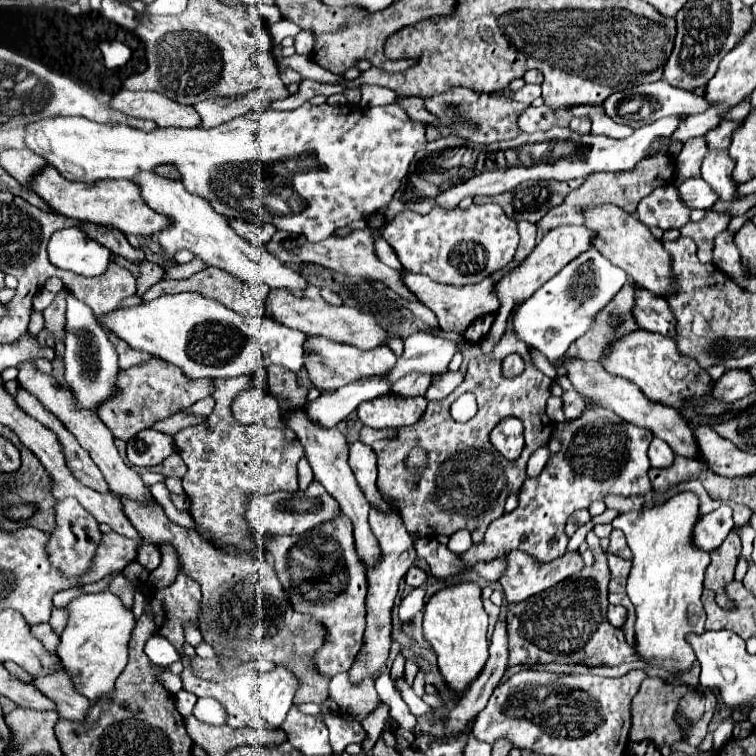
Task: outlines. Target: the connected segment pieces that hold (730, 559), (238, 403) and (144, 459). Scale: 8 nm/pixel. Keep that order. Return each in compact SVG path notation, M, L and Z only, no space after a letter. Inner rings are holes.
M731 532L725 538L725 542L711 552L711 562L705 572L705 588L715 590L719 604L725 608L731 608L731 602L729 598L725 598L723 588L727 582L733 582L733 568L739 552L741 552L741 540L735 532Z
M253 374L253 386L239 394L235 398L233 406L233 418L241 424L265 424L267 428L279 428L285 430L285 424L279 416L279 406L275 396L267 394L263 390L263 374Z
M145 428L135 438L127 442L127 458L135 466L155 466L161 464L165 458L169 458L175 452L173 436Z

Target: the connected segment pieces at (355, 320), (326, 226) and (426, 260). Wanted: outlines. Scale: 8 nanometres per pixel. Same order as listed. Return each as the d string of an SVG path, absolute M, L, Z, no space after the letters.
M307 286L303 290L303 296L295 296L291 290L285 290L285 288L275 288L275 290L269 290L269 296L267 296L267 302L265 302L265 310L267 314L271 314L277 322L289 326L289 328L295 328L295 330L301 330L305 336L325 336L333 342L343 342L343 344L353 344L357 348L363 348L363 350L371 350L379 344L385 344L387 340L387 334L385 330L381 330L373 316L357 310L357 308L349 308L349 306L331 306L327 304L321 294L319 294L319 288L317 286Z
M303 104L301 108L291 110L291 112L279 112L279 110L247 112L245 116L233 118L231 122L225 122L219 128L209 128L209 130L203 130L203 128L157 128L153 132L143 132L143 130L137 130L131 126L103 126L103 124L91 122L87 118L81 118L81 116L53 116L53 118L45 118L45 120L39 120L39 122L25 126L25 144L35 154L43 156L47 160L47 164L57 168L59 174L63 174L63 178L77 180L77 182L95 182L101 178L127 178L127 180L131 180L135 174L139 174L143 170L153 170L159 164L171 162L179 168L181 180L187 186L187 190L207 198L211 202L211 206L219 214L223 214L225 218L241 218L241 220L255 222L255 224L271 222L279 230L287 230L291 234L303 234L303 236L307 236L309 242L319 242L323 238L329 238L337 228L343 228L355 220L363 220L375 212L381 212L387 206L387 202L391 202L395 190L399 188L399 182L407 174L409 162L415 158L417 150L427 146L427 140L425 140L425 126L419 122L411 122L399 104L375 106L375 108L363 108L363 110L355 108L355 106L331 108L327 104L319 104L319 106Z
M471 204L467 210L439 210L435 208L427 216L415 212L401 212L385 228L383 238L393 246L405 270L427 274L435 282L443 284L475 284L485 276L501 270L513 260L519 244L517 224L509 220L497 204Z

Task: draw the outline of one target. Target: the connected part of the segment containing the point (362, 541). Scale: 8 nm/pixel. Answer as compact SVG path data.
M303 408L287 410L285 412L285 420L287 420L287 426L297 434L299 442L303 444L305 456L307 456L311 468L313 468L315 480L325 486L325 490L339 502L341 512L345 516L349 516L349 520L353 522L357 552L363 558L363 562L367 566L371 566L371 562L375 560L375 556L379 556L379 548L377 548L377 542L375 542L375 538L371 534L369 522L367 522L367 516L369 516L369 510L371 508L367 506L367 500L363 498L363 492L359 490L359 486L355 482L353 470L347 464L347 440L345 440L345 436L337 428L323 428L319 424L313 424Z

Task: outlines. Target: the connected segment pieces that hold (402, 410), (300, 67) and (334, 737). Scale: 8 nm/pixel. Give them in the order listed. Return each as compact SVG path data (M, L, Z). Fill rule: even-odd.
M385 394L373 400L367 400L357 406L357 416L365 426L371 428L397 428L415 424L427 400L423 396L417 398L395 398L393 394Z
M299 54L285 56L285 58L281 58L281 64L283 64L283 66L287 66L287 68L291 68L291 70L295 70L295 72L299 72L303 78L311 78L311 80L321 82L321 84L347 82L345 78L335 76L335 74L331 74L329 70L325 70L325 68L317 66L317 64L313 62L313 58L311 58L311 56L299 56Z
M329 716L327 718L327 728L331 732L331 744L335 748L335 752L345 752L345 748L349 744L359 744L363 742L361 740L361 734L365 736L365 730L361 724L357 724L355 728L355 722L353 720L347 720L347 718L339 718L339 716ZM349 726L351 726L351 732L349 732Z

